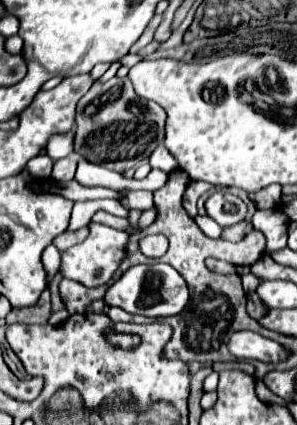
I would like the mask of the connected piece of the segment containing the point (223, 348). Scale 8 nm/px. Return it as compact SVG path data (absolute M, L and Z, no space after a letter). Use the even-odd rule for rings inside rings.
M175 169L175 171L169 173L167 183L153 193L157 219L149 227L145 227L139 233L129 237L127 253L125 253L125 257L123 257L123 261L121 261L117 271L129 269L131 265L139 265L139 263L161 261L161 263L167 263L173 269L177 269L181 273L181 277L187 281L187 285L191 289L191 301L187 305L189 309L183 309L183 313L175 315L175 319L167 317L167 323L171 327L175 323L175 329L173 329L171 341L163 349L163 357L167 357L167 359L181 359L185 363L187 361L201 361L201 363L233 361L233 355L227 351L227 339L229 339L229 335L233 331L237 331L237 329L251 329L251 331L257 331L261 335L267 335L269 339L275 339L275 337L273 337L271 331L259 327L259 323L255 319L251 319L251 315L247 313L247 293L241 287L239 275L217 275L217 273L211 273L205 267L205 259L207 257L215 257L215 259L231 261L231 263L237 263L237 265L253 265L265 251L265 237L257 229L247 233L245 239L239 241L239 243L229 243L229 241L223 241L223 239L207 237L197 227L193 217L189 217L187 211L181 205L183 189L187 187L187 183L189 183L187 173L183 173L181 169ZM151 233L161 233L161 235L165 235L169 239L167 255L163 255L159 259L143 257L143 253L139 251L139 239L143 239L145 235L151 235Z

